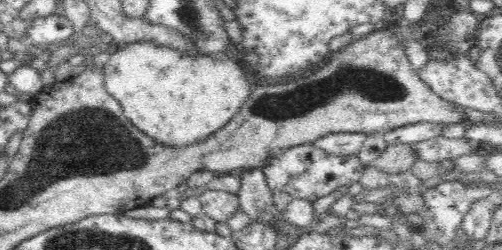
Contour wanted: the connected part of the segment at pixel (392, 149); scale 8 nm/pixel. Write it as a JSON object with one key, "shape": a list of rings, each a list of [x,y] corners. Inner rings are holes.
{"shape":[[[387,144],[380,157],[369,165],[392,176],[411,170],[416,161],[418,158],[411,144]]]}

